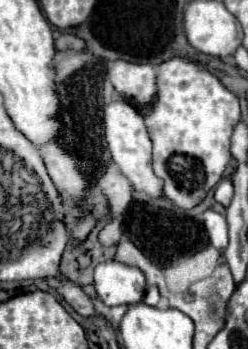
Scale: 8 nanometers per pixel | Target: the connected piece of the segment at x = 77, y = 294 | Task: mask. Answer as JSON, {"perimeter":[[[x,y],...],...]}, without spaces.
{"perimeter":[[[46,279],[46,281],[64,295],[66,303],[68,303],[78,315],[82,315],[82,317],[98,315],[96,309],[94,309],[94,305],[92,305],[92,299],[82,291],[80,285],[74,285],[74,283],[68,281],[68,279],[64,279],[64,281],[60,281],[60,279]]]}

